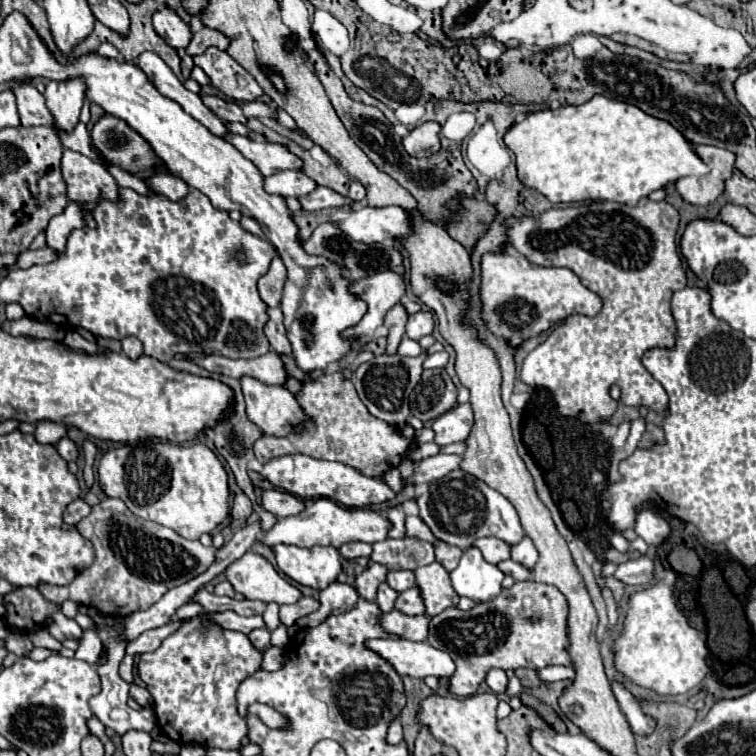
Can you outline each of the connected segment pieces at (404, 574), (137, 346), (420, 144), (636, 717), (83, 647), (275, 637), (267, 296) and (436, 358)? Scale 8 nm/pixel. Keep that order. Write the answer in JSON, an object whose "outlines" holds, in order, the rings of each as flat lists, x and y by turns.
{"outlines":[[[401,569,401,571,389,571,387,573,387,583,395,589,395,591,405,591,409,587,415,585,415,579,413,579,413,571,407,571,407,569]],[[125,337,125,339,121,339,121,347,123,347,123,353,127,357,131,357,131,359,137,359,143,353,141,341,137,337]],[[427,121,415,127,403,139,403,147,413,157,431,157,441,149,441,125,435,121]],[[615,683,613,689,615,689,615,697,617,697,617,701,619,701,619,707,621,707,621,711,625,713,631,729,633,729,635,733,639,733,639,735,651,733,653,727,655,727,655,721,653,721,651,717,643,715,643,711,639,709,639,705,631,699,633,695,631,695,623,685,619,685,619,683]],[[89,629,89,631,83,633,81,645,79,645,79,649,75,651,75,657,81,659,81,661,87,661,89,665,95,665,97,659,99,659,99,655,101,655,101,651,103,651,103,647,101,647,99,635]],[[281,624,277,629,271,632,270,643,272,646,286,648,289,644,289,637,287,635,287,627]],[[275,257,271,261,269,271,259,279,259,295,269,307,279,307,285,281,287,281,287,267,279,257]],[[440,351,429,356,423,364,424,369,443,368,449,360,446,351]]]}

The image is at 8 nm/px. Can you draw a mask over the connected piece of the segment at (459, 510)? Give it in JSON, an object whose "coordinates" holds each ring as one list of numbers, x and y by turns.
{"coordinates":[[461,469,449,473,447,479,431,483,429,491,417,497,417,505,419,505,419,517,433,531,433,535,449,545,457,545,459,549,467,549,473,545,475,539,487,535,495,535,497,539,503,539,509,545,519,543,525,535,515,507,499,491,493,491,487,483,481,483,481,479,473,479,473,475,465,471,461,473]]}

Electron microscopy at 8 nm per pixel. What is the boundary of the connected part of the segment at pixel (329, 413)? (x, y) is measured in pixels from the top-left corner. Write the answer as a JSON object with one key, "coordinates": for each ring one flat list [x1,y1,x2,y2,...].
{"coordinates":[[341,367,325,373,323,377,303,383,303,391,297,395,303,411,313,419,303,431,297,431,289,437,267,437,263,435,255,443,255,459,265,465,269,459,283,455,309,455,325,461,339,461,363,475,381,477,389,467,397,467,403,455,409,451,409,439,401,435,393,425,381,421,369,413,369,409,359,399,353,381,341,375]]}

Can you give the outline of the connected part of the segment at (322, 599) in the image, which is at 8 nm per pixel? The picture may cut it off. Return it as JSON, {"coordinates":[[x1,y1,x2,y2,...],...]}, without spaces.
{"coordinates":[[335,581,319,593,319,603,321,603,319,611,315,611,307,617,301,617,297,621,297,625,299,627,315,627,331,613,345,613,345,611,353,609,357,605,357,597,359,595,357,595,357,589,353,585]]}

